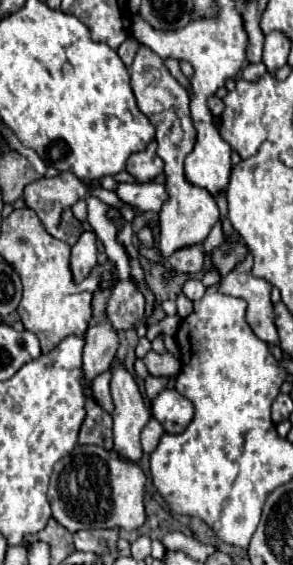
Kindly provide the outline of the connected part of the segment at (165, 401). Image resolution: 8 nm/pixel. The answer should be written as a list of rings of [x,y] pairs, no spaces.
[[[163,389],[157,395],[157,399],[151,403],[151,411],[153,411],[153,417],[171,435],[183,433],[193,419],[193,403],[187,401],[175,389]]]

